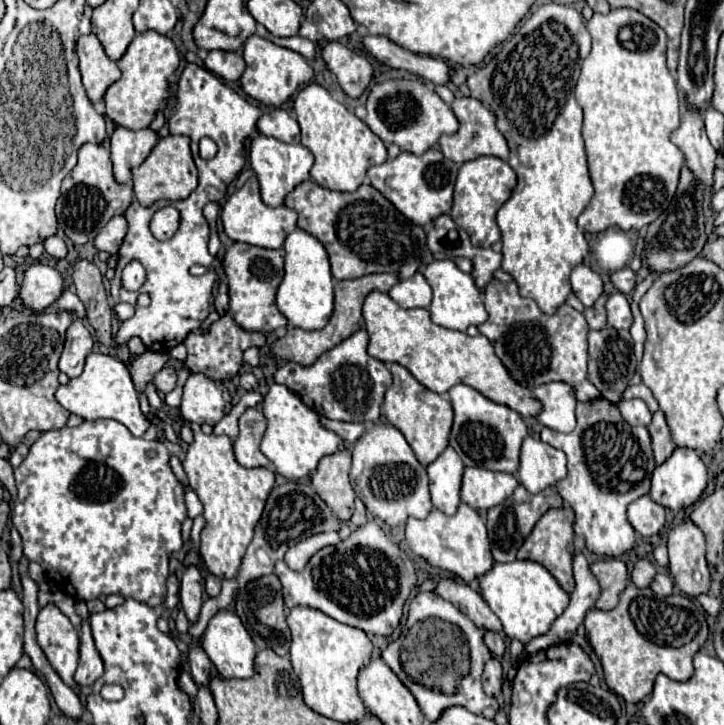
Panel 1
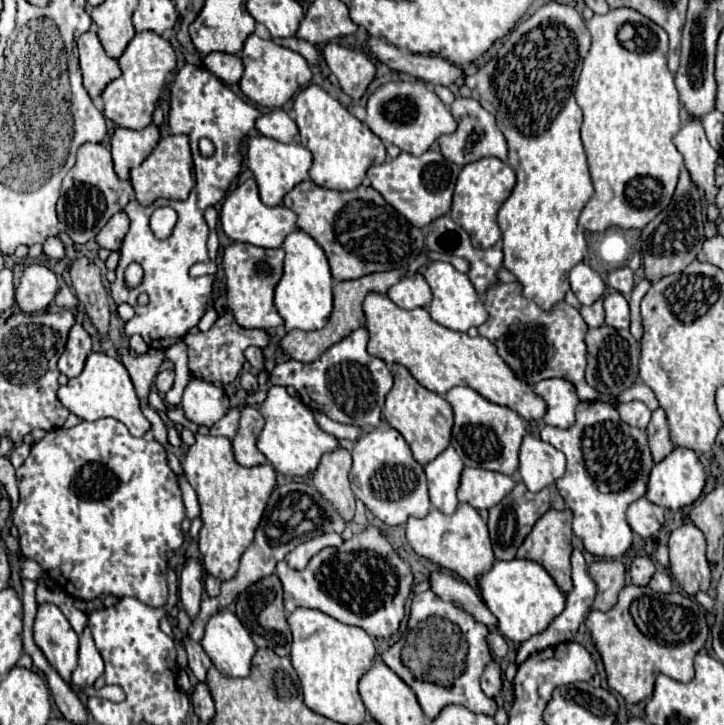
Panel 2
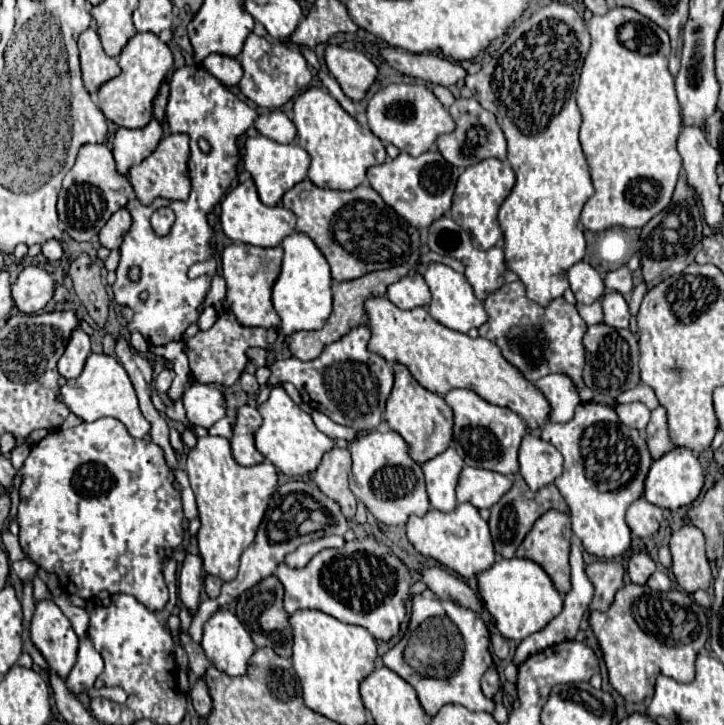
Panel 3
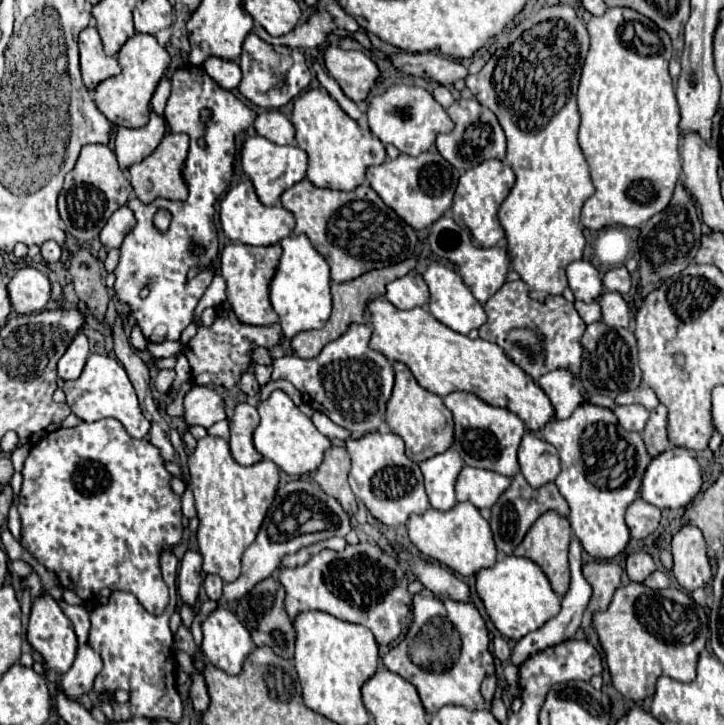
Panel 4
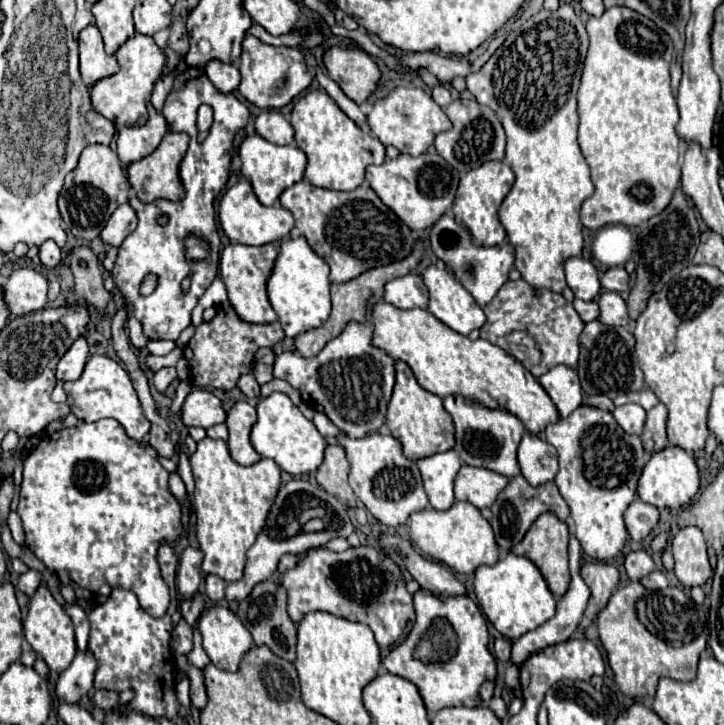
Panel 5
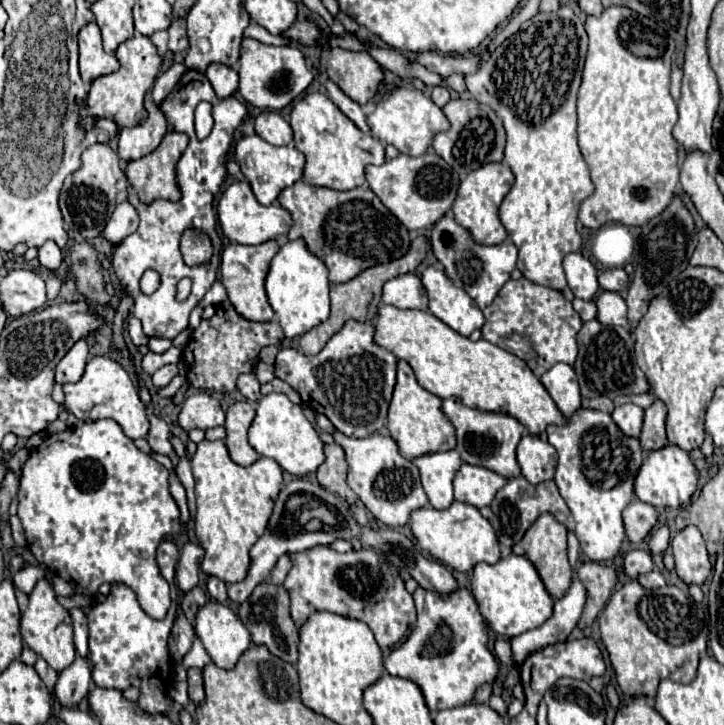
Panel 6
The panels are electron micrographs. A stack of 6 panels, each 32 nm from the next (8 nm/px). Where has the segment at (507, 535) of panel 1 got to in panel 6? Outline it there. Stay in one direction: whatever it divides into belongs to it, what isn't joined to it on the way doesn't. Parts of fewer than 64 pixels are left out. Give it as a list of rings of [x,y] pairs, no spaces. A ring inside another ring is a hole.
[[[516,476],[516,478],[510,478],[508,484],[496,494],[494,502],[492,502],[492,528],[496,530],[496,536],[498,536],[498,542],[506,548],[512,548],[516,542],[522,540],[522,536],[526,534],[526,530],[532,526],[532,522],[544,514],[544,512],[550,512],[558,522],[564,524],[568,530],[575,530],[575,522],[572,519],[570,510],[564,502],[564,498],[560,496],[556,484],[552,480],[548,482],[542,482],[538,486],[530,484],[524,476]]]

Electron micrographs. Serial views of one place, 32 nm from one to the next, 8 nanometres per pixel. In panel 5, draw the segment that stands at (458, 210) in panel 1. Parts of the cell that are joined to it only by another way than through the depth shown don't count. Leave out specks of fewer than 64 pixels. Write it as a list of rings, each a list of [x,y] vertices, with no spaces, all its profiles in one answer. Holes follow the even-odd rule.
[[[498,160],[484,162],[482,166],[472,168],[466,176],[460,178],[452,212],[454,212],[454,220],[460,226],[470,230],[474,244],[496,246],[506,240],[506,230],[502,228],[502,224],[498,220],[498,208],[500,208],[504,196],[510,192],[512,184],[514,184],[514,172],[510,170],[510,166],[506,162],[498,162]]]

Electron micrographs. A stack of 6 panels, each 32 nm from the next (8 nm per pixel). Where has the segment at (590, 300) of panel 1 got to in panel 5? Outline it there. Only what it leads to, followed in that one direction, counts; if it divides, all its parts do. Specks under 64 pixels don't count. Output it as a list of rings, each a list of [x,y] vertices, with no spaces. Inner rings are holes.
[[[572,258],[566,262],[566,280],[570,290],[580,300],[596,300],[602,286],[598,280],[598,270],[592,266],[592,262],[584,258]]]

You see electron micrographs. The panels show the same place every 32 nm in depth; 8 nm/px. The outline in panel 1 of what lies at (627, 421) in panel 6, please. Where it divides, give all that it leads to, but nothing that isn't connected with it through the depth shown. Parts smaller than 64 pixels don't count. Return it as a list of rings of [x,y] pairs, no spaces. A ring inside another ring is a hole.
[[[640,398],[622,400],[618,404],[618,408],[620,408],[624,420],[628,420],[628,424],[644,424],[644,426],[648,426],[650,420],[652,420],[652,414],[650,414],[646,402],[640,400]]]

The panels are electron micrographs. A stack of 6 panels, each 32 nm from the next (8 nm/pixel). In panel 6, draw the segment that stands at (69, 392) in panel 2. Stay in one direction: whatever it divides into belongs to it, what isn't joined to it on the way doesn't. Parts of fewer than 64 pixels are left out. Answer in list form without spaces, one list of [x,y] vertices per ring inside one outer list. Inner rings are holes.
[[[92,356],[86,364],[84,376],[74,382],[74,384],[64,384],[64,394],[66,394],[66,402],[64,406],[80,420],[100,420],[100,418],[112,418],[116,420],[124,434],[132,440],[136,438],[146,438],[148,434],[148,418],[146,418],[146,410],[144,404],[138,396],[138,388],[134,386],[130,374],[112,358],[108,356]]]

